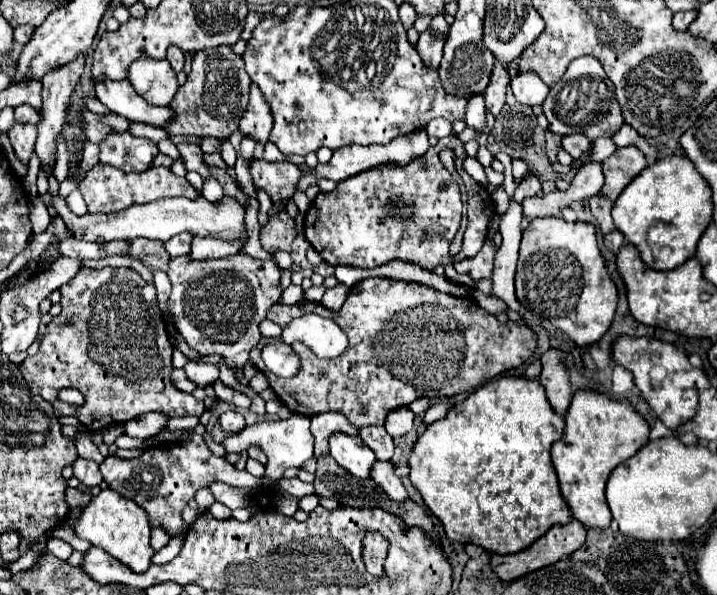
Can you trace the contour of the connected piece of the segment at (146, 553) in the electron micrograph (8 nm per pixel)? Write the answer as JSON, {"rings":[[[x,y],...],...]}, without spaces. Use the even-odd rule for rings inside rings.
{"rings":[[[106,488],[98,496],[92,498],[92,502],[86,506],[86,510],[80,514],[80,520],[76,522],[76,536],[82,540],[92,542],[92,546],[104,548],[110,556],[126,564],[132,572],[142,574],[152,564],[154,550],[150,546],[150,522],[148,512],[140,508],[134,500],[128,500],[124,496],[118,496],[118,492]]]}

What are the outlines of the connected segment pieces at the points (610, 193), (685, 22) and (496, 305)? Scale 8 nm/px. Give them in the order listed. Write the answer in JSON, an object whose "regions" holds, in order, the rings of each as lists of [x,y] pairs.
{"regions":[[[[636,146],[616,148],[616,152],[602,162],[602,172],[606,178],[602,194],[614,202],[620,196],[620,192],[630,184],[630,180],[638,176],[638,172],[646,166],[646,158]]],[[[690,10],[690,12],[676,12],[674,14],[674,20],[672,20],[672,26],[676,30],[688,30],[690,22],[696,18],[696,10]]],[[[474,292],[474,300],[478,302],[478,306],[480,308],[484,308],[486,312],[492,312],[494,316],[498,314],[498,312],[506,312],[506,304],[502,302],[502,300],[498,300],[498,298],[494,298],[494,296],[488,296],[488,294],[484,294],[484,292]]]]}

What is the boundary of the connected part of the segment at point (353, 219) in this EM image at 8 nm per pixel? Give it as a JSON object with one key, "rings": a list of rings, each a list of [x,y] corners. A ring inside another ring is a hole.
{"rings":[[[454,136],[442,138],[426,152],[426,156],[404,168],[378,166],[338,182],[328,194],[320,192],[318,200],[314,200],[306,212],[304,232],[324,262],[332,266],[376,268],[392,258],[402,258],[426,270],[454,262],[448,254],[448,246],[460,228],[462,202],[458,184],[438,160],[442,146],[450,146],[454,156],[466,154],[460,140]],[[396,202],[408,206],[410,214],[400,218],[390,214],[390,210],[396,208]]]}

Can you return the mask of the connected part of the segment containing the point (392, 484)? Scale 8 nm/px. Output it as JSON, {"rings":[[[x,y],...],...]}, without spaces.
{"rings":[[[376,462],[374,468],[370,470],[370,478],[392,498],[392,500],[406,500],[406,488],[402,480],[394,474],[394,464],[392,462]]]}

